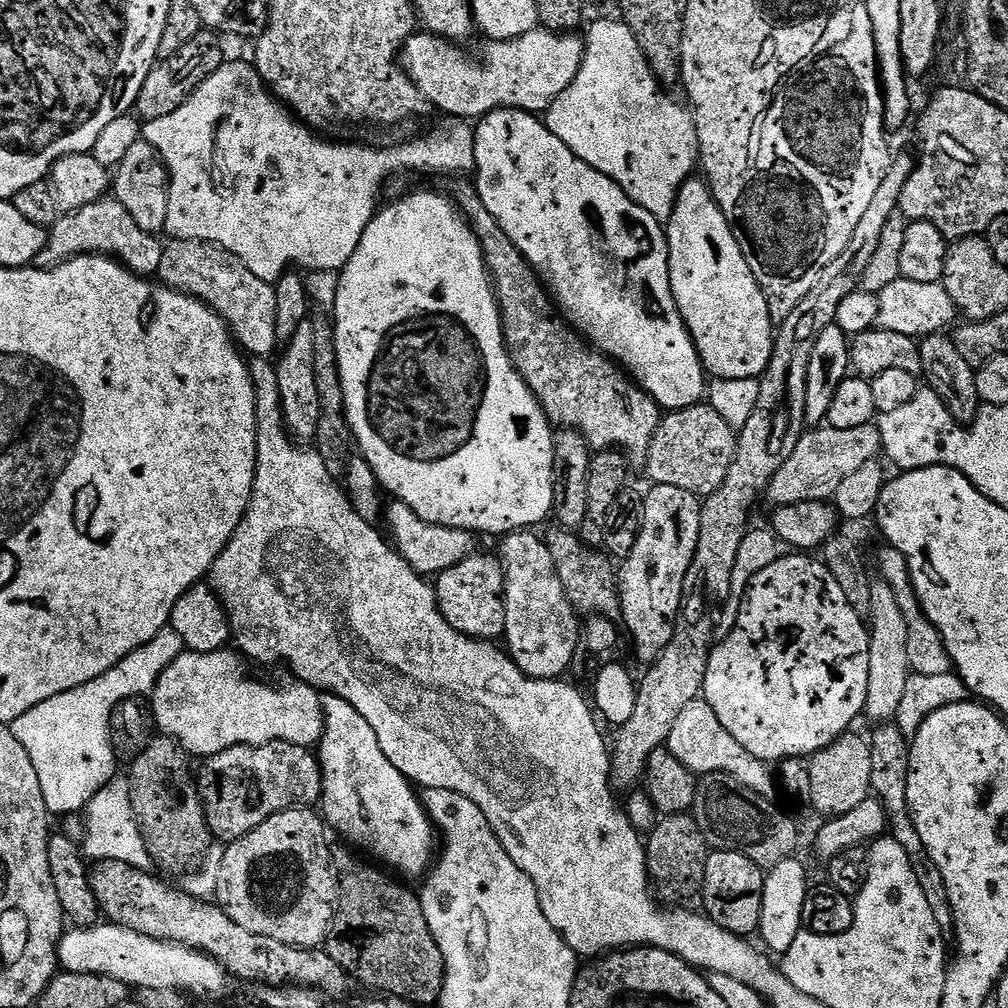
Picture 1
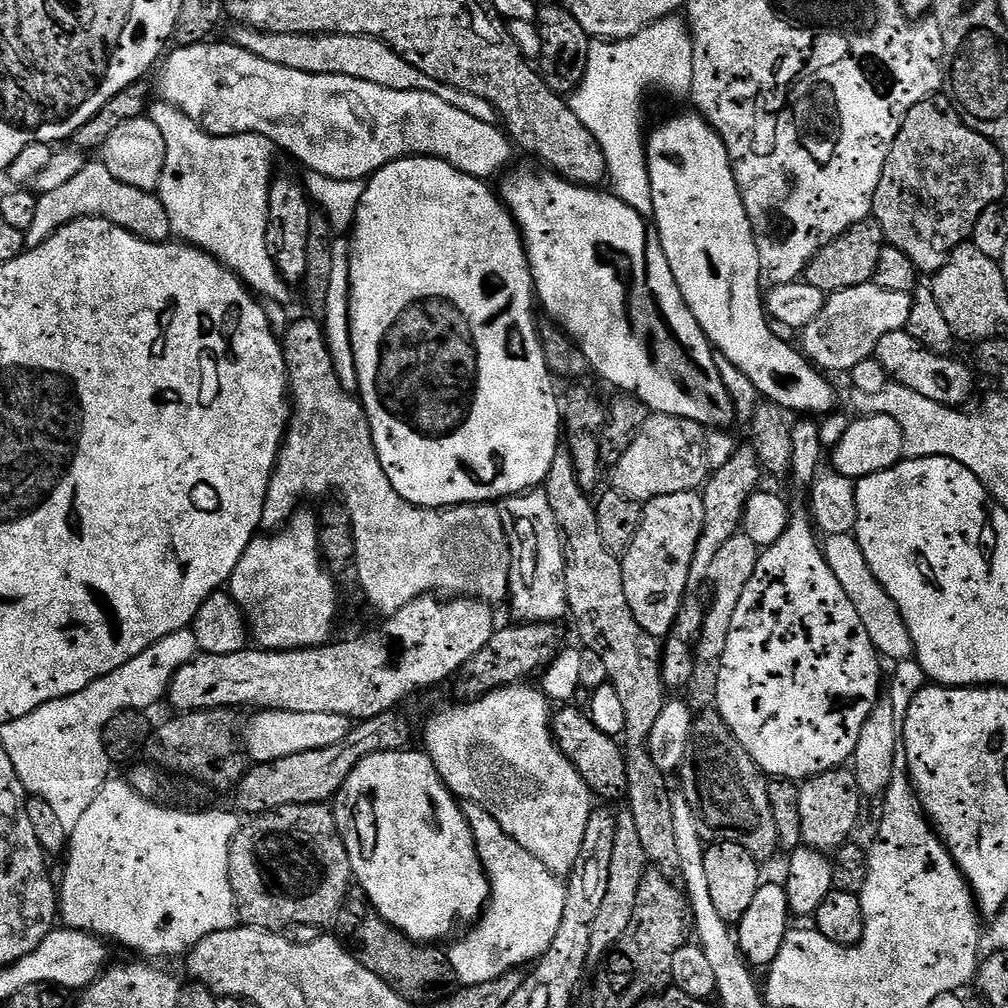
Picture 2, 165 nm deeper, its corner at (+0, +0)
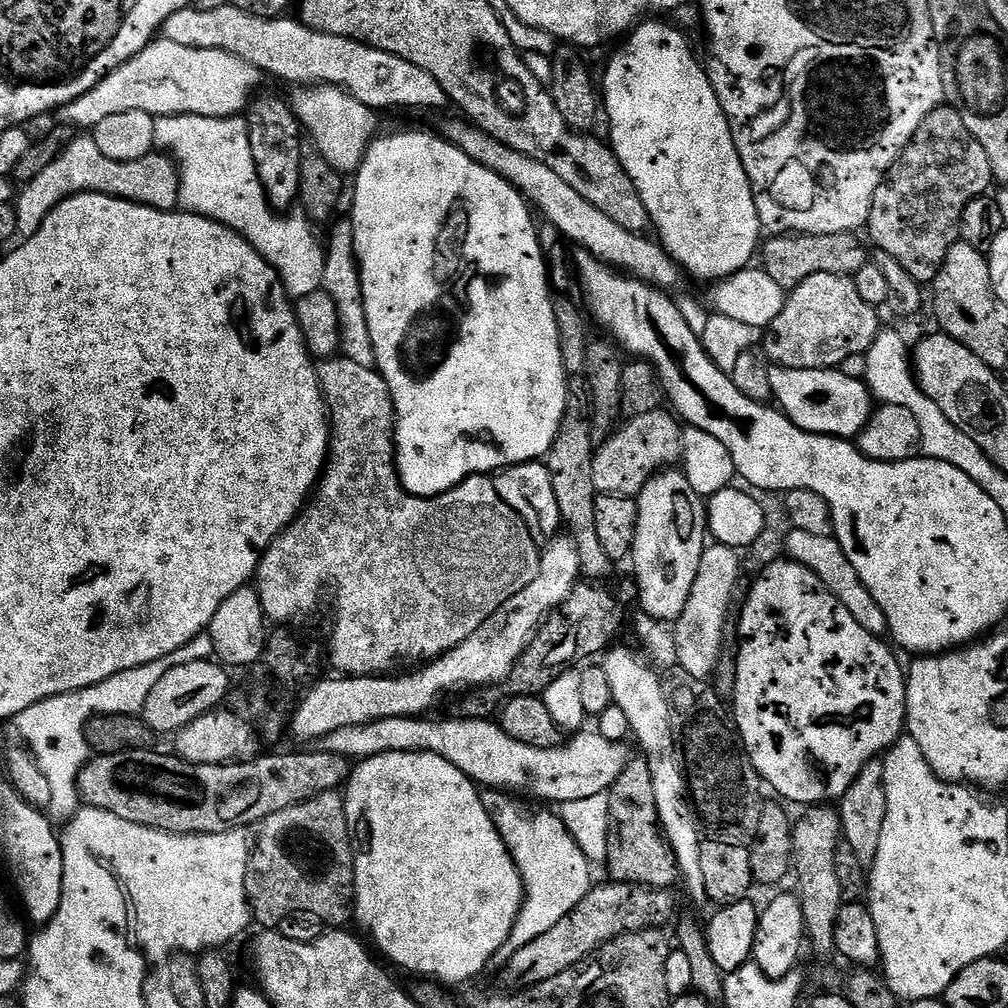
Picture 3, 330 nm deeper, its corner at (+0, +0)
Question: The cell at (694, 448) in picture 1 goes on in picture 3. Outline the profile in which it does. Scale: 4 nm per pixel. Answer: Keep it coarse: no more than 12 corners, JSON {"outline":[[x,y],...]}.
{"outline":[[661,407],[595,449],[597,493],[635,498],[686,448]]}

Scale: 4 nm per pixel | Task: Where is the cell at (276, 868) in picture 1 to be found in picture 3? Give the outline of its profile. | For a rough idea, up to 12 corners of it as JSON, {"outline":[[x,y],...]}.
{"outline":[[343,795],[260,821],[248,907],[272,930],[347,925],[356,894]]}

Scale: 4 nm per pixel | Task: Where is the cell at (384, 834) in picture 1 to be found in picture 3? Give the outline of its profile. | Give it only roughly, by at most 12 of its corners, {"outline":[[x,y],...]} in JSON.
{"outline":[[387,752],[343,793],[354,920],[416,978],[472,980],[524,883],[481,789]]}

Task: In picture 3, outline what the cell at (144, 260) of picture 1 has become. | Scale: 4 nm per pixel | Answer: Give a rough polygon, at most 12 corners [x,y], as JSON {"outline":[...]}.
{"outline":[[75,137],[15,197],[33,236],[62,201],[102,193],[175,212],[180,174],[167,153],[108,158]]}

